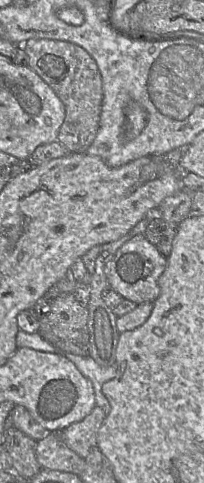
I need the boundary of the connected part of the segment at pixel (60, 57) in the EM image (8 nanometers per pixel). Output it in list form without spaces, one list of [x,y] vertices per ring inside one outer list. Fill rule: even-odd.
[[[31,39],[22,44],[22,47],[27,55],[27,66],[53,89],[65,106],[65,119],[59,129],[57,141],[69,153],[86,153],[99,129],[103,101],[102,78],[96,62],[83,48],[67,41]]]

